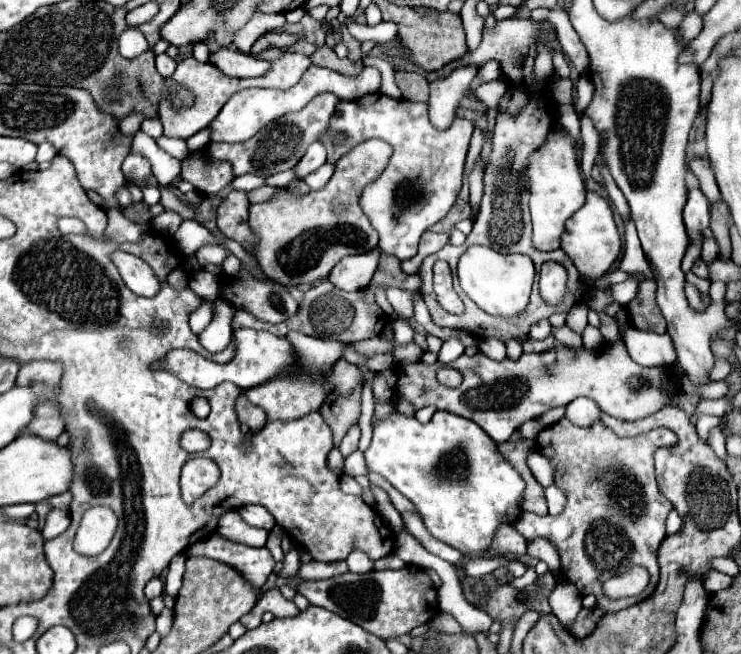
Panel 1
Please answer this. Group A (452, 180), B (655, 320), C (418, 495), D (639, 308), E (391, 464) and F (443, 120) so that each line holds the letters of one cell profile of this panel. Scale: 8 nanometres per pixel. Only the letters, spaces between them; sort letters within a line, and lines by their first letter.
A
B D
C E
F

